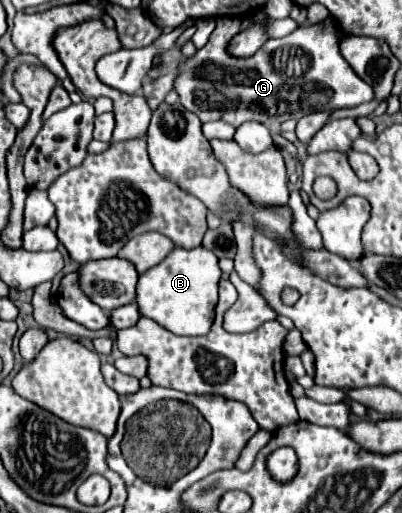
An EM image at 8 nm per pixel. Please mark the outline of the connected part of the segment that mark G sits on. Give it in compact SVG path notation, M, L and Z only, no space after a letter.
M328 17L324 23L296 29L288 37L268 39L258 49L258 53L248 59L228 57L226 45L220 45L218 41L220 41L220 35L210 35L210 41L206 43L206 47L202 47L194 57L180 63L178 77L174 81L174 87L176 87L176 93L180 95L182 105L188 111L196 113L202 123L222 119L234 127L238 127L244 121L258 121L268 127L278 127L286 119L298 121L300 117L316 111L356 107L374 97L372 87L366 81L362 81L354 73L354 69L344 61L338 47L338 25L334 23L332 17Z

